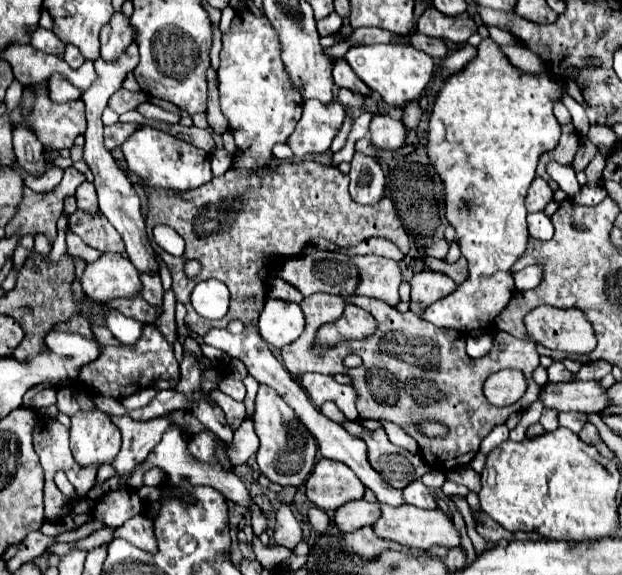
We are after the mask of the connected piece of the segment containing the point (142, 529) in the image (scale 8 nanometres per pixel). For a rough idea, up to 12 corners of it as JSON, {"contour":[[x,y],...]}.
{"contour":[[143,514],[115,532],[149,554],[157,552],[153,520]]}

